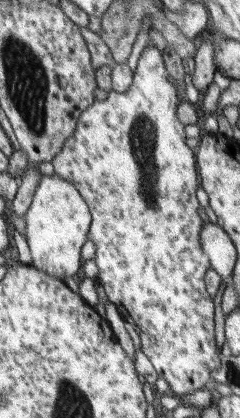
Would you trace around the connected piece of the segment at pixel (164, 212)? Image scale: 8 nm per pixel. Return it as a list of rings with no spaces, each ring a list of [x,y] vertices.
[[[154,44],[146,46],[136,70],[133,72],[133,83],[126,93],[108,93],[105,101],[95,101],[95,104],[89,106],[88,109],[82,112],[78,119],[77,129],[74,130],[73,136],[67,138],[66,145],[52,163],[55,173],[63,179],[73,183],[80,191],[83,198],[89,205],[93,222],[90,227],[89,239],[96,246],[96,258],[94,262],[98,265],[99,281],[103,286],[104,292],[110,302],[117,306],[117,310],[126,322],[130,322],[141,338],[142,351],[153,364],[158,376],[164,378],[170,385],[170,395],[184,397],[189,393],[194,393],[196,390],[202,390],[210,378],[214,378],[215,371],[221,367],[220,349],[216,344],[216,332],[214,331],[214,314],[216,314],[216,306],[214,306],[214,297],[208,292],[205,276],[210,270],[210,260],[202,248],[200,233],[206,223],[206,219],[200,216],[201,209],[198,199],[196,199],[196,190],[201,186],[199,183],[199,174],[197,171],[197,160],[195,157],[195,149],[189,148],[186,144],[186,130],[181,120],[178,120],[178,110],[181,100],[178,99],[178,91],[176,85],[172,82],[166,64],[164,64],[164,52],[160,52]]]

